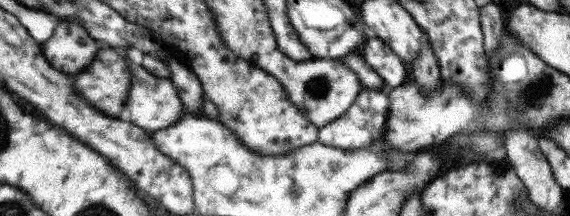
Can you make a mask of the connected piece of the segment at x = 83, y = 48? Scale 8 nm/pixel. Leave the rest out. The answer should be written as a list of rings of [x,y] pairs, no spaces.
[[[74,20],[62,22],[54,36],[41,46],[52,66],[75,76],[84,72],[99,56],[101,49],[96,46],[96,41],[83,25]]]

